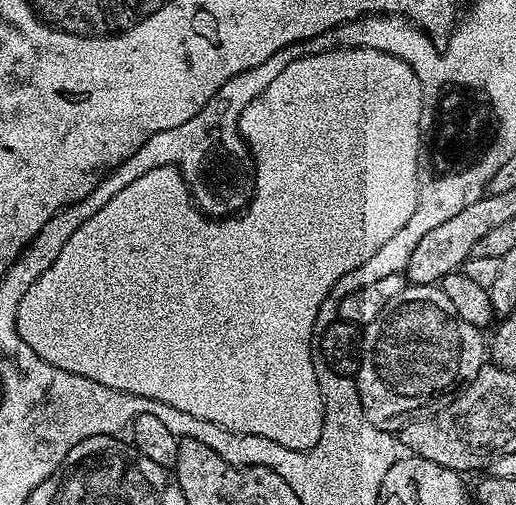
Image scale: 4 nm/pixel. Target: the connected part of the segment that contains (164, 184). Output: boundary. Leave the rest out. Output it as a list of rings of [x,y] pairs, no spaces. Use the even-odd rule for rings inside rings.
[[[372,43],[362,48],[326,46],[322,52],[302,50],[299,58],[294,58],[263,89],[263,94],[247,102],[239,119],[239,134],[249,148],[251,168],[255,173],[253,199],[234,215],[210,218],[197,207],[180,168],[168,164],[135,178],[131,186],[119,190],[119,194],[115,194],[115,198],[111,198],[99,214],[91,214],[91,218],[87,218],[87,222],[83,222],[83,226],[67,238],[63,250],[59,250],[59,258],[55,258],[55,262],[43,270],[35,286],[23,294],[17,315],[19,338],[23,338],[23,342],[27,342],[27,346],[43,358],[43,362],[51,362],[51,366],[59,366],[59,370],[67,370],[71,374],[83,374],[83,378],[103,382],[103,386],[111,390],[158,400],[169,408],[183,410],[183,414],[195,414],[195,418],[215,422],[232,432],[279,442],[279,446],[287,446],[287,450],[307,452],[314,448],[323,434],[325,417],[325,399],[317,377],[319,364],[315,359],[315,333],[319,328],[319,317],[326,307],[325,299],[340,280],[342,283],[349,277],[351,270],[363,266],[367,258],[374,256],[395,233],[400,232],[403,225],[409,223],[411,214],[415,214],[411,212],[413,204],[419,206],[419,192],[423,192],[419,190],[419,182],[439,182],[468,175],[489,156],[489,152],[475,152],[473,148],[459,156],[455,156],[455,152],[439,156],[421,152],[421,132],[413,130],[421,128],[421,116],[417,114],[424,84],[422,74],[411,67],[405,56],[401,53],[389,54]],[[413,84],[417,84],[417,96],[401,92],[401,88],[413,88]]]

